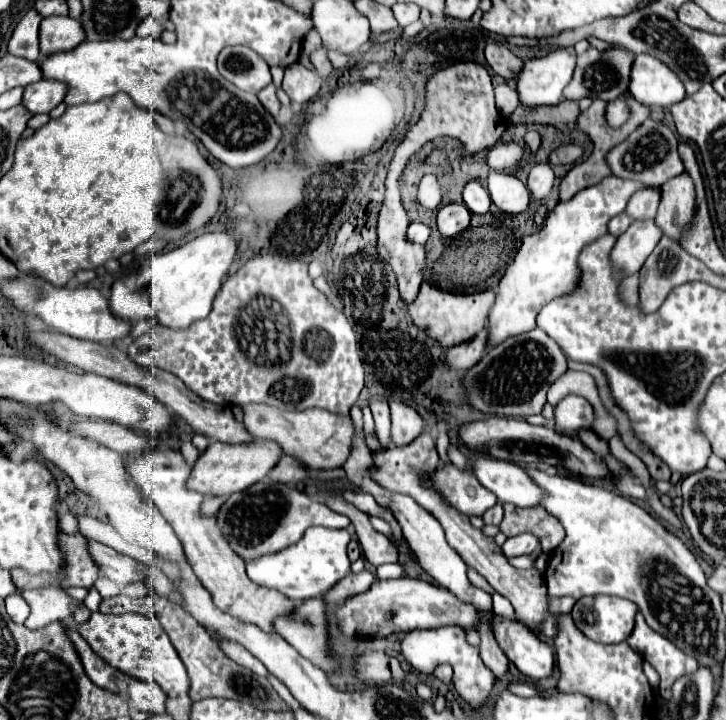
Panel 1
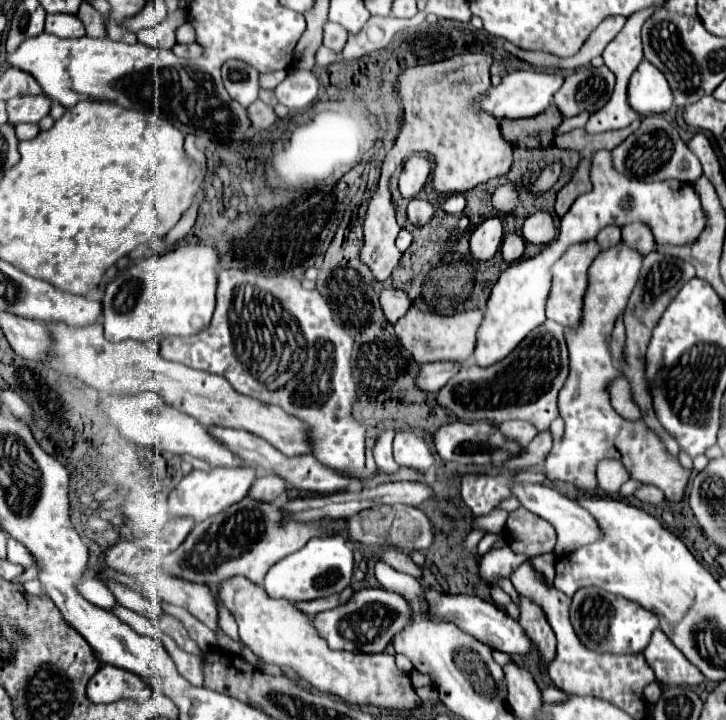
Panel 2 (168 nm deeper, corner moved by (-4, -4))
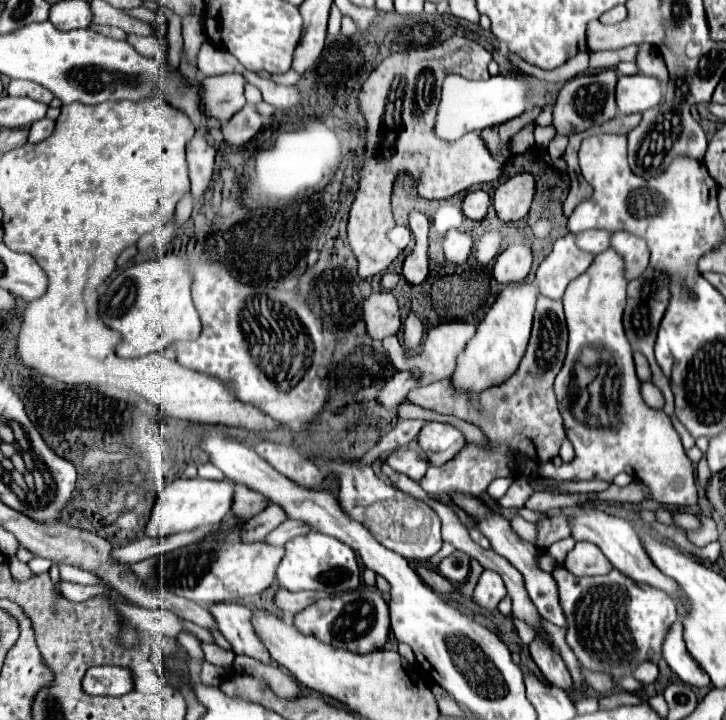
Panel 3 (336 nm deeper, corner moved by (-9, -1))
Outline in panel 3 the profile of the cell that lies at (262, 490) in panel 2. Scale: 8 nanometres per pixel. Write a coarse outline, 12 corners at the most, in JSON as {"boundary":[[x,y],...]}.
{"boundary":[[234,486],[232,514],[250,520],[268,506],[262,494]]}

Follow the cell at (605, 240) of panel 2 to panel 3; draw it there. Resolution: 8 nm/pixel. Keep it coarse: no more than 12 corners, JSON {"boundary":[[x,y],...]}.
{"boundary":[[606,230],[578,232],[576,244],[584,252],[598,254],[610,246]]}

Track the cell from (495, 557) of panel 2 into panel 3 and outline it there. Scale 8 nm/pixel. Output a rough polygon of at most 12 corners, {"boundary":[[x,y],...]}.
{"boundary":[[484,570],[474,588],[472,602],[496,610],[504,596],[502,576]]}

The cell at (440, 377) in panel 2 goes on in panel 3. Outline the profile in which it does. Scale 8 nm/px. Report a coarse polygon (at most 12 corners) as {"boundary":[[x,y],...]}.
{"boundary":[[396,372],[378,392],[386,410],[404,402],[418,386],[414,372]]}

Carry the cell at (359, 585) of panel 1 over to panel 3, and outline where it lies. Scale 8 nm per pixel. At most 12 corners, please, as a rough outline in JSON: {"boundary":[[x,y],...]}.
{"boundary":[[280,588],[274,604],[294,616],[314,604],[314,592],[286,592]]}

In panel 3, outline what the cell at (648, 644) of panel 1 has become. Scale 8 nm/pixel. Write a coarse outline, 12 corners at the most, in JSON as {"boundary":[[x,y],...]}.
{"boundary":[[682,622],[670,628],[662,656],[682,682],[710,686],[690,656]]}

